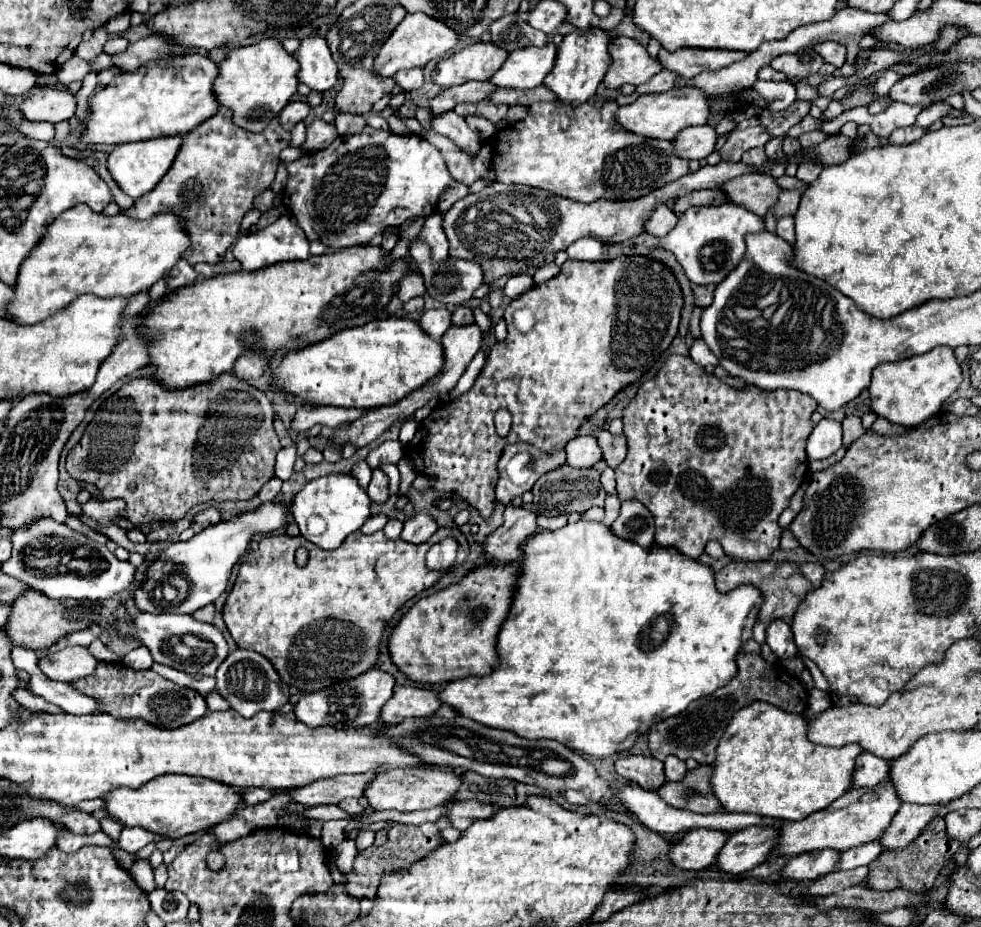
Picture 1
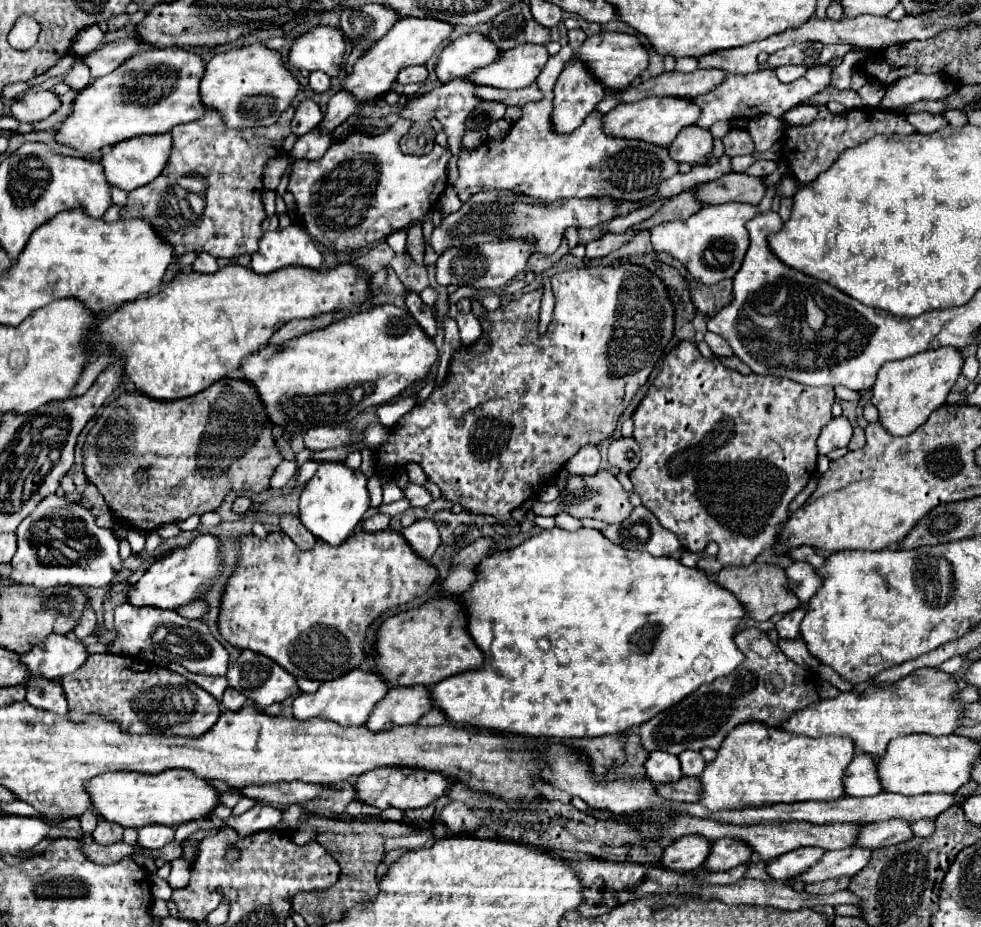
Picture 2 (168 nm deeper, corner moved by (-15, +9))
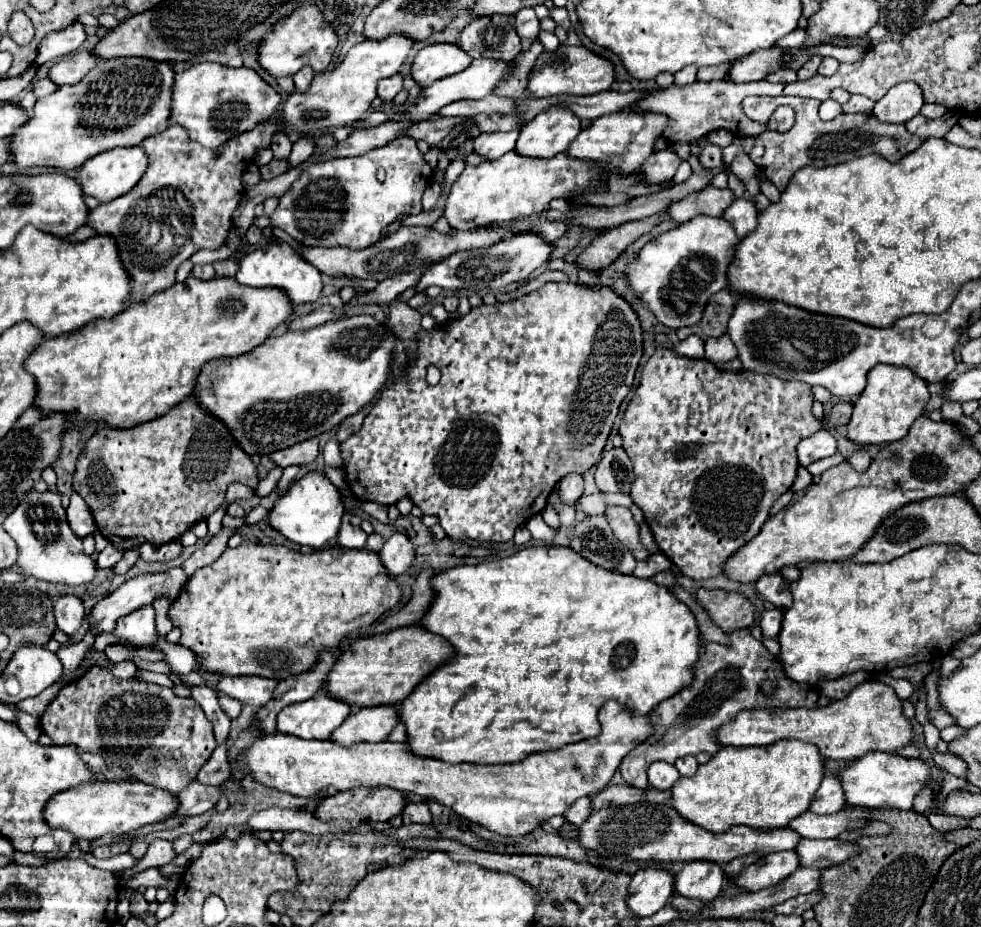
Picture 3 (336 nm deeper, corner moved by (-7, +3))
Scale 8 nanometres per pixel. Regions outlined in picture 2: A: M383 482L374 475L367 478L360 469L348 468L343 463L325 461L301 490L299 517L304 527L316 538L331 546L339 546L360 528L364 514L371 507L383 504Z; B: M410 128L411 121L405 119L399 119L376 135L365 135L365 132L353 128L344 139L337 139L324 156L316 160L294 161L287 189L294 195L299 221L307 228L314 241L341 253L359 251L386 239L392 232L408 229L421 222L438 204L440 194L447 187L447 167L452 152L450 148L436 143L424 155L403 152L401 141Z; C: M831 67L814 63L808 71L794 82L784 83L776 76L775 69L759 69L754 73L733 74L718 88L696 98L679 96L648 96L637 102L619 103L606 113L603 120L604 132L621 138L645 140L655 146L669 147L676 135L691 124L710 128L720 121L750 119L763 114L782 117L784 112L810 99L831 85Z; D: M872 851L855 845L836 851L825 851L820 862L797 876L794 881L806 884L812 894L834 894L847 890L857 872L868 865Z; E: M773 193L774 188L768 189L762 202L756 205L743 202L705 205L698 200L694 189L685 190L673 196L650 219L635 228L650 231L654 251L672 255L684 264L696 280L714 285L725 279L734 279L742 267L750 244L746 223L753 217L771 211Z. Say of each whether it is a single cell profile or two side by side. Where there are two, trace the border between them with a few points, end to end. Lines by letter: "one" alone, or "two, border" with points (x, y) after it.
A: two, border (367, 478), (365, 485), (369, 495), (370, 507)
B: one
C: two, border (693, 98), (692, 100), (700, 108), (700, 115), (696, 123)
D: two, border (851, 877), (845, 875), (830, 877), (806, 885)
E: two, border (705, 205), (685, 219), (667, 220), (653, 226), (649, 230)

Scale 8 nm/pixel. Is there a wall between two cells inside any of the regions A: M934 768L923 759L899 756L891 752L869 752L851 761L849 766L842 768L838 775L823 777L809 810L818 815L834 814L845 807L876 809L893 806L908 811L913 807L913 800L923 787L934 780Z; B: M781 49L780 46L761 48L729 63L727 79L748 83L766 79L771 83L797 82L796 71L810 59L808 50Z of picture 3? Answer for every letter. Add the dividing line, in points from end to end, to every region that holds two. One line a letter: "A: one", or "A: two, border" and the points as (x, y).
A: two, border (833, 776), (839, 781), (846, 806)
B: two, border (795, 71), (791, 68), (781, 68), (770, 73), (766, 78)

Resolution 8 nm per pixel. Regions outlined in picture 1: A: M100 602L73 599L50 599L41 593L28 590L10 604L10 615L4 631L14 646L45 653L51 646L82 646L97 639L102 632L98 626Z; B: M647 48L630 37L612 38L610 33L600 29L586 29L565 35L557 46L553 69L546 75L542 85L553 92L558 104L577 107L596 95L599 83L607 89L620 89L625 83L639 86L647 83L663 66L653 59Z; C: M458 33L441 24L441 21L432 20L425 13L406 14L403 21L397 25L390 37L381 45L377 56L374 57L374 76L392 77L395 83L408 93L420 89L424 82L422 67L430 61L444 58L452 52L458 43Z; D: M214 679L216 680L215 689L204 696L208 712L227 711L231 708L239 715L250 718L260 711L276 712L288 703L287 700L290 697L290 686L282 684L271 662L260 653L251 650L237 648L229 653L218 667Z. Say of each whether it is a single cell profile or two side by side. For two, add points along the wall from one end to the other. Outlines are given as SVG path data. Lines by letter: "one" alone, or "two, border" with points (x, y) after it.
A: two, border (97, 624), (89, 624), (80, 630), (70, 632), (60, 643)
B: two, border (612, 38), (608, 44), (610, 60), (602, 77), (603, 81)
C: two, border (421, 68), (402, 69), (392, 78)
D: two, border (213, 690), (216, 690), (230, 707)

